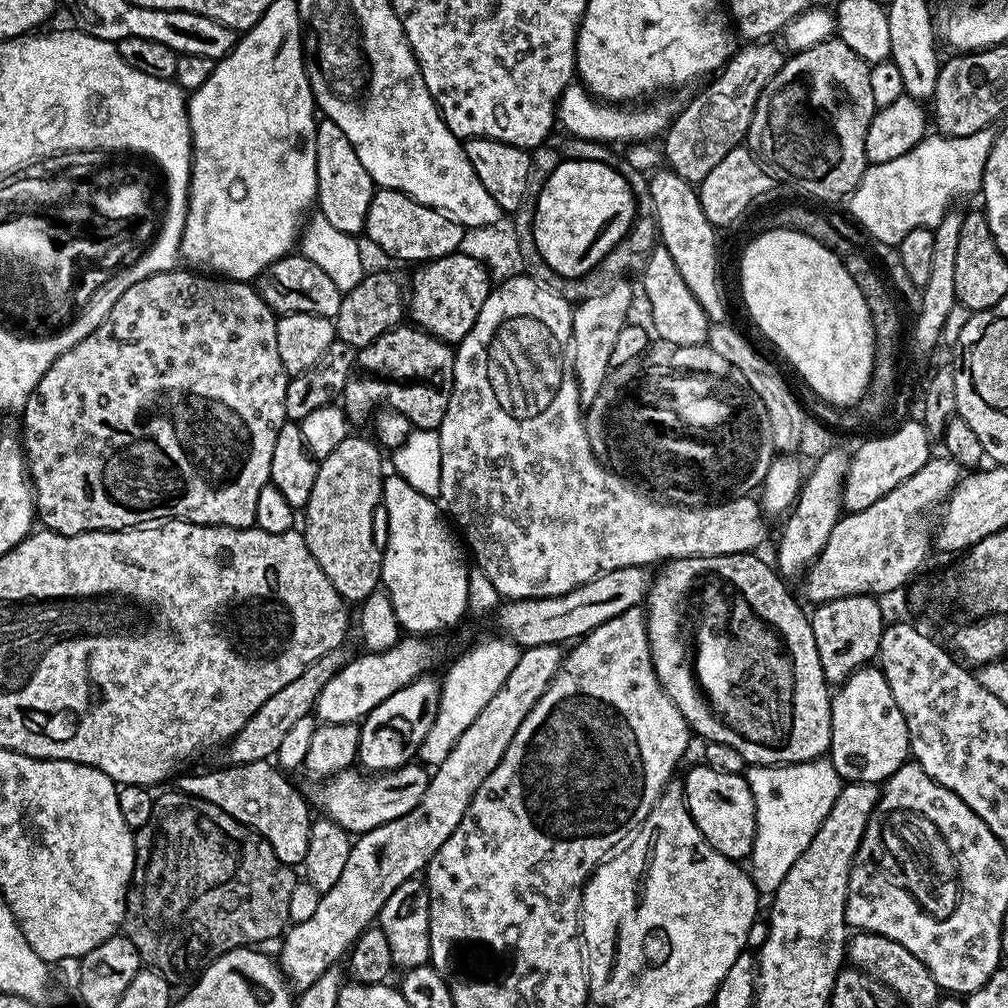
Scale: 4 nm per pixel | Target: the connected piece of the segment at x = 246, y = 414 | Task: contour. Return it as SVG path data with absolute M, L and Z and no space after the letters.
M192 270L180 272L159 272L150 278L142 278L142 282L134 282L118 302L114 302L114 307L110 309L110 314L106 314L104 321L94 329L82 342L78 342L70 350L63 352L59 358L52 363L50 370L40 380L35 392L30 394L30 398L25 402L22 409L24 416L24 436L22 435L22 447L24 458L28 469L28 478L32 482L32 490L36 502L36 514L41 524L49 532L57 532L63 536L77 536L83 532L123 532L125 528L138 528L141 526L152 526L157 522L165 520L189 520L191 524L221 524L227 528L250 528L256 522L256 507L258 506L258 494L262 486L270 483L270 458L274 458L274 442L278 442L278 430L286 422L286 386L288 385L290 374L282 366L282 358L278 354L278 334L276 333L277 313L273 312L269 304L260 297L251 283L242 280L225 280L223 278L213 278L208 274L197 274Z

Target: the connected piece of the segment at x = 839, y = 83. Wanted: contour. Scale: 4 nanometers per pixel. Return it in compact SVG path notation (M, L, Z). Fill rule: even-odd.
M839 38L823 40L821 44L810 46L806 50L789 55L785 59L782 70L770 78L770 82L762 90L758 102L754 106L754 118L750 122L750 130L746 137L746 147L756 160L764 168L765 172L772 177L773 181L784 184L793 184L800 192L813 196L816 200L840 200L850 197L855 188L859 185L864 169L868 167L866 158L866 130L870 130L870 122L874 118L877 106L874 102L874 93L870 90L870 65L863 58L859 57L854 50L850 50L846 43Z

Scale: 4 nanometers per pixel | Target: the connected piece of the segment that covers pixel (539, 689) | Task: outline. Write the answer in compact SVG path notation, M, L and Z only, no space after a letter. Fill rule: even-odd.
M554 644L523 649L514 670L510 670L510 678L506 678L498 694L494 694L494 698L490 698L490 702L482 706L482 714L478 714L478 718L474 718L474 722L470 722L470 726L462 730L462 738L454 742L450 754L446 754L446 758L431 773L431 780L422 802L414 806L410 814L402 814L402 818L394 818L382 826L372 828L369 832L361 832L355 837L350 850L350 859L346 862L342 875L338 878L338 882L334 882L329 892L321 895L318 910L314 910L314 915L306 918L306 922L292 924L283 933L284 945L280 948L280 956L278 955L278 967L293 989L303 990L314 986L314 982L318 982L318 978L322 978L322 974L326 974L328 968L337 967L352 951L352 943L379 917L386 898L390 898L390 894L394 894L394 890L398 890L402 882L419 877L427 869L430 858L438 854L442 842L446 842L446 838L454 834L458 822L462 822L478 786L482 786L490 770L494 770L494 766L502 762L502 754L506 754L506 746L510 746L510 738L518 734L518 726L522 726L526 714L534 710L538 698L542 698L542 694L550 686L554 674L560 669L561 659L561 649Z

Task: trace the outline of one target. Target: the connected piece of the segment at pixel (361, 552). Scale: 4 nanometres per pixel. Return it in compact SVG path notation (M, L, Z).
M349 434L329 456L319 461L310 502L302 509L306 546L345 602L365 600L382 584L382 548L378 540L376 544L376 516L378 520L386 469L380 455L375 439Z

